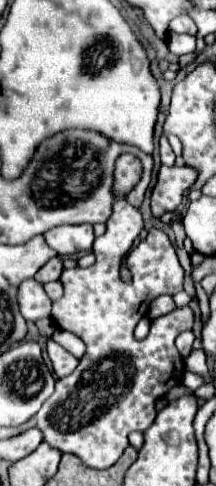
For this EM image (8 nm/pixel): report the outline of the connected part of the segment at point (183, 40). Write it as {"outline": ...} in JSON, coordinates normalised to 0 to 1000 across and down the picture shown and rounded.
{"outline":[[[787,66],[773,88],[792,109],[843,115],[903,105],[907,76],[875,70],[815,70]]]}

